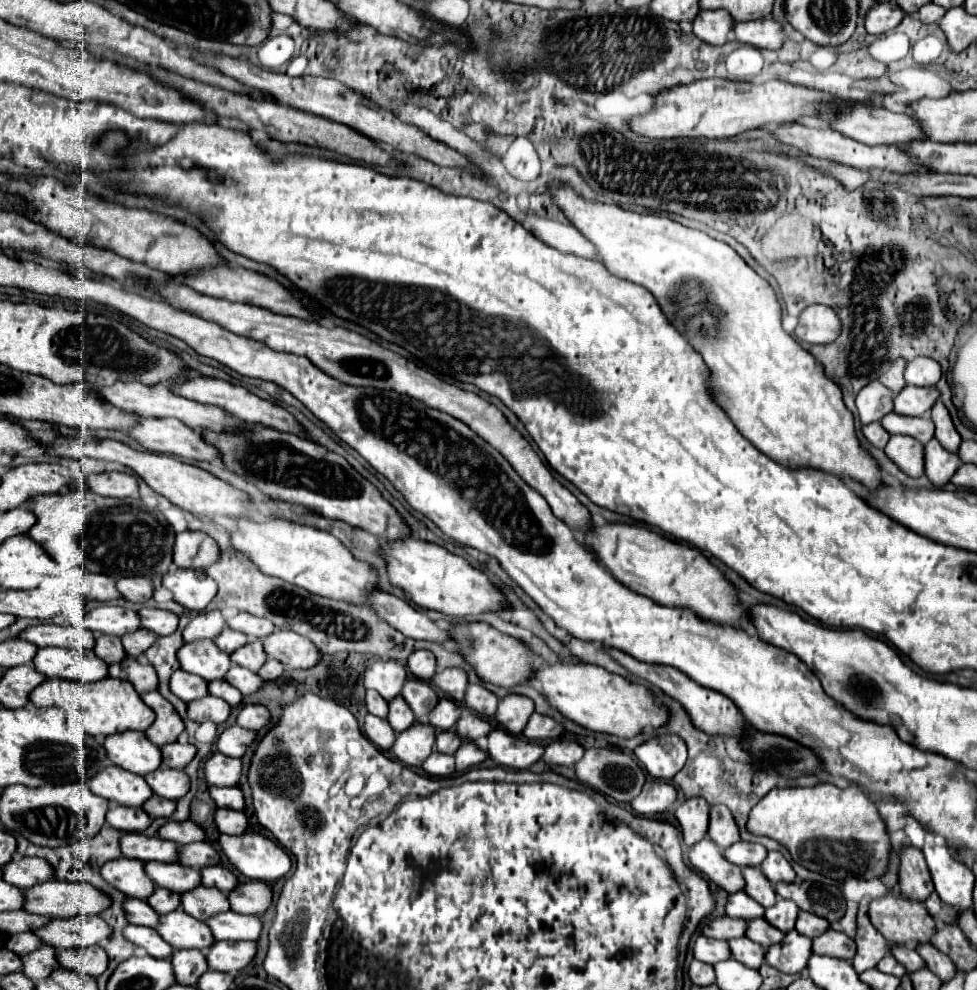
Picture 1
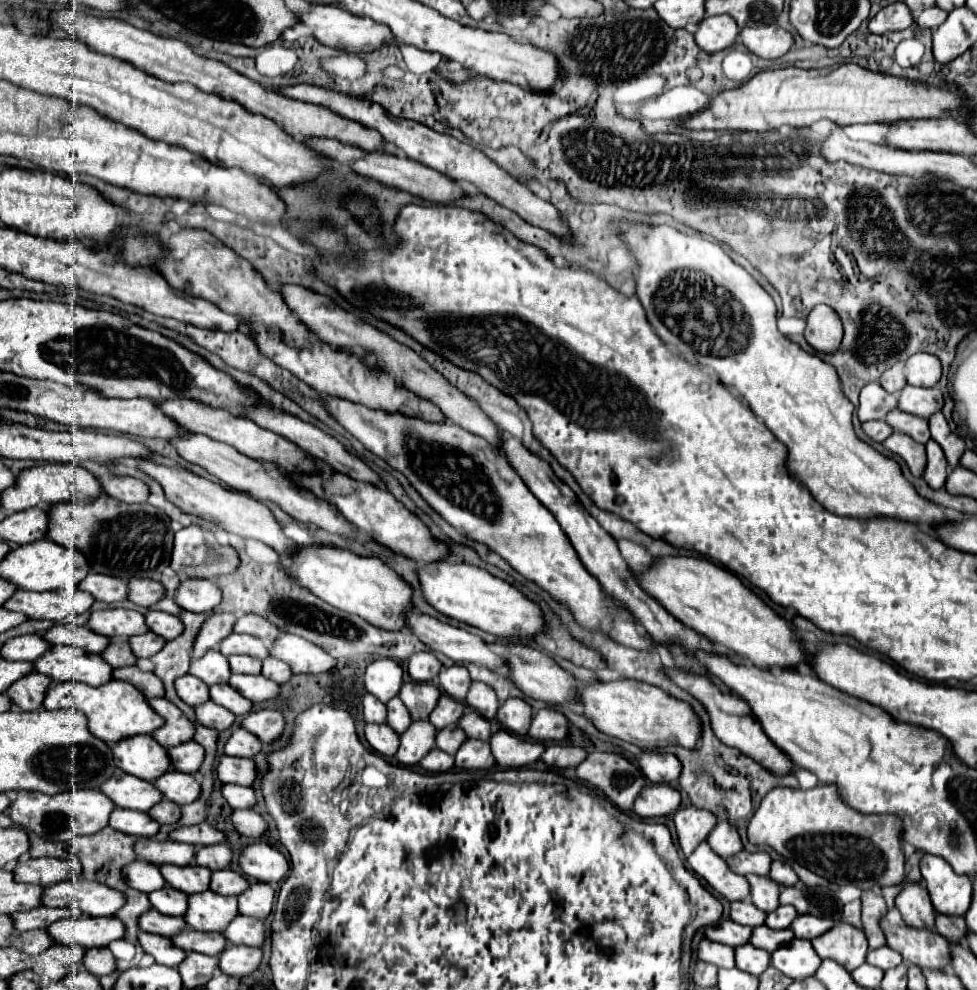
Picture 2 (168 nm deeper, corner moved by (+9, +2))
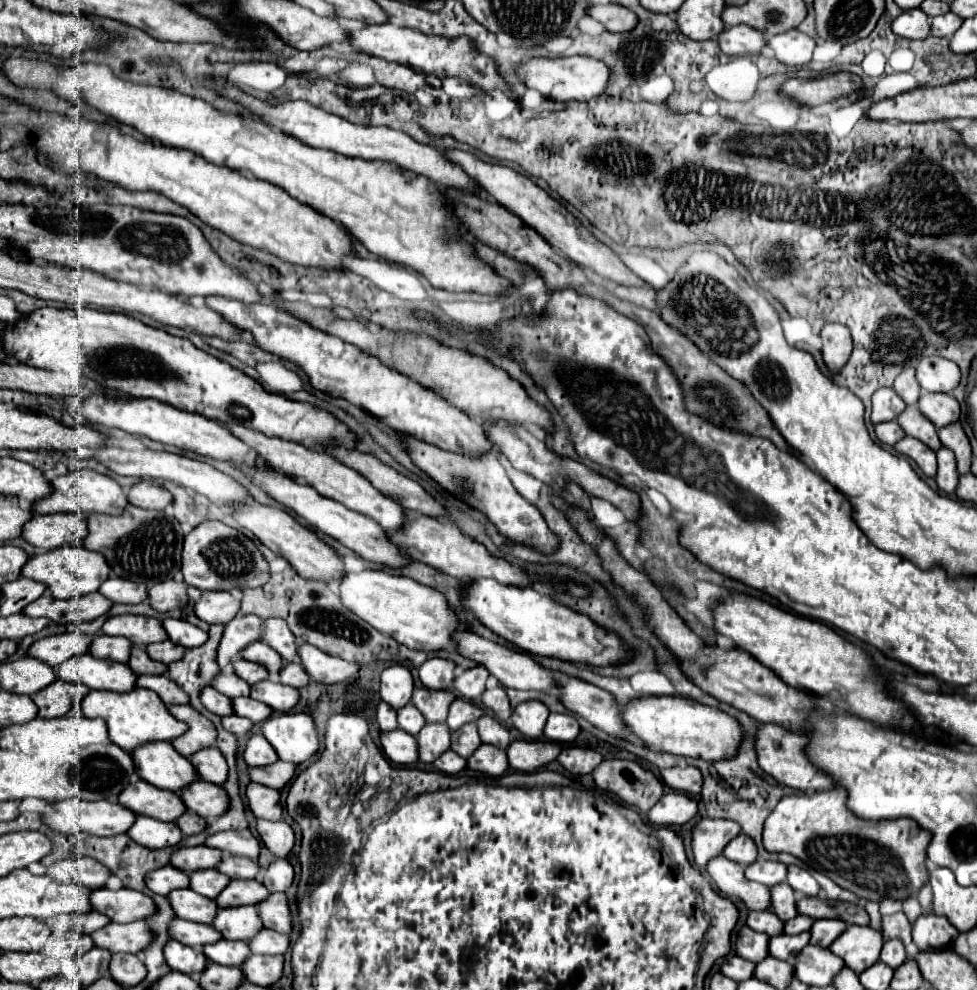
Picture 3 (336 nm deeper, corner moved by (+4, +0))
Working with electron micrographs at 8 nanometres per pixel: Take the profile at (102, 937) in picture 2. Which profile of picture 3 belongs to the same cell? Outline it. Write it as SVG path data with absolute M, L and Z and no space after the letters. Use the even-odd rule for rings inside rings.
M133 921L133 923L109 923L97 931L91 933L91 939L95 947L107 949L111 953L139 953L149 945L149 939L153 939L151 929L145 925L145 921Z

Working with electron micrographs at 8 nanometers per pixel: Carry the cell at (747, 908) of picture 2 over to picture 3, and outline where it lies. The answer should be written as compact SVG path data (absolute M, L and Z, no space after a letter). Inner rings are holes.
M765 909L765 911L749 911L747 913L747 925L755 931L761 931L761 933L773 937L773 935L781 933L783 921L777 919L771 909Z

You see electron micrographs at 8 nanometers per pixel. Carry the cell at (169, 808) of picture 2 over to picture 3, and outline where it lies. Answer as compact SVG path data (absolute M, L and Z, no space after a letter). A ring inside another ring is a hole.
M185 811L185 813L183 813L175 823L177 823L177 827L179 827L185 835L199 833L199 831L203 831L205 825L207 825L207 821L201 819L199 815L195 815L193 811Z

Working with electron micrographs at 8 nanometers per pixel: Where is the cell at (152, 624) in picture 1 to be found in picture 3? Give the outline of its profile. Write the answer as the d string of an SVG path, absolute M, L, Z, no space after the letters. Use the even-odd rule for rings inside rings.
M167 617L163 621L163 627L165 627L165 631L167 631L167 635L169 635L169 639L173 643L177 643L181 647L187 647L187 649L199 647L199 645L203 645L207 641L207 633L205 631L201 631L199 627L187 623L183 619Z

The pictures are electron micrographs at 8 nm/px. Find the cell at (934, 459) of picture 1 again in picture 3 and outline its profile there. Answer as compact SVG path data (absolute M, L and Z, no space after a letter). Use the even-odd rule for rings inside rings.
M941 447L937 451L937 475L935 475L935 481L937 481L937 487L945 493L953 493L955 487L957 487L957 481L959 481L959 473L955 469L955 457L953 457L953 451L947 449L947 447Z

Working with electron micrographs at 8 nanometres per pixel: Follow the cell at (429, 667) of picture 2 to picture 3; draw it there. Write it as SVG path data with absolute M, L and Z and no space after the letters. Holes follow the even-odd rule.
M433 657L419 667L419 679L427 689L449 689L453 681L453 669L453 661Z

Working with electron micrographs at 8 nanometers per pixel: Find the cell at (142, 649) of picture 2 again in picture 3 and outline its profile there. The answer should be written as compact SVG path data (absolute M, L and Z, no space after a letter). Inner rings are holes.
M161 641L161 643L151 643L147 645L147 653L149 657L153 657L153 661L161 661L165 665L181 659L181 655L185 653L185 647L173 643L173 641Z

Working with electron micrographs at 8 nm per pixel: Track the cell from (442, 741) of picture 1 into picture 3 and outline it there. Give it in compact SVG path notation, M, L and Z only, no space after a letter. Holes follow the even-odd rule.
M467 723L451 733L451 749L465 759L469 757L469 753L473 753L473 749L477 749L477 745L481 745L481 739L475 723Z

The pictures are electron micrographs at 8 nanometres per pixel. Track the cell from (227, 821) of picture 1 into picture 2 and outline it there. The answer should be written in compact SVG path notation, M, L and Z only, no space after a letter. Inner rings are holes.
M254 809L234 811L232 823L234 823L234 827L238 829L240 835L246 835L246 837L252 837L252 839L262 839L268 833L268 823Z

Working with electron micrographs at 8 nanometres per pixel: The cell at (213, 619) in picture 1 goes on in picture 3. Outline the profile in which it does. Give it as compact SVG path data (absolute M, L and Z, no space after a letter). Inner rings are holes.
M237 615L225 625L219 649L217 649L217 665L223 669L229 665L231 657L237 655L245 645L257 641L261 637L261 619L257 615Z

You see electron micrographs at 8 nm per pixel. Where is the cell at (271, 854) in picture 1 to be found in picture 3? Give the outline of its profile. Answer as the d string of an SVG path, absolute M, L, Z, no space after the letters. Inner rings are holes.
M275 859L267 871L263 871L261 883L273 893L273 891L287 891L293 883L293 867L285 859Z

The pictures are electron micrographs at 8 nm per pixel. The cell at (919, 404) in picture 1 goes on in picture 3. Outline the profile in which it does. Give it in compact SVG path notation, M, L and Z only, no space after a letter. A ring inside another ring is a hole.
M921 393L917 407L937 429L959 421L961 413L957 399L949 393Z

